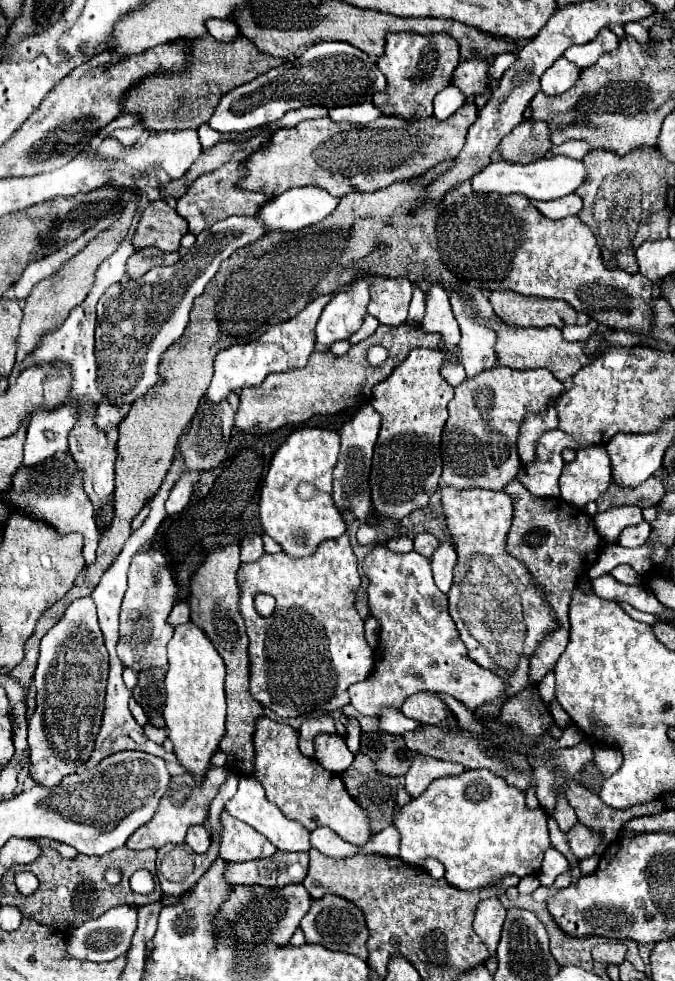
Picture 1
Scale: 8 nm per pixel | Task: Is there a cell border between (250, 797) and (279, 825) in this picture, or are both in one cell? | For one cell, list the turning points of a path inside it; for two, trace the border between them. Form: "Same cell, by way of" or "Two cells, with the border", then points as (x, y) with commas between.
Same cell, by way of (261, 815)

